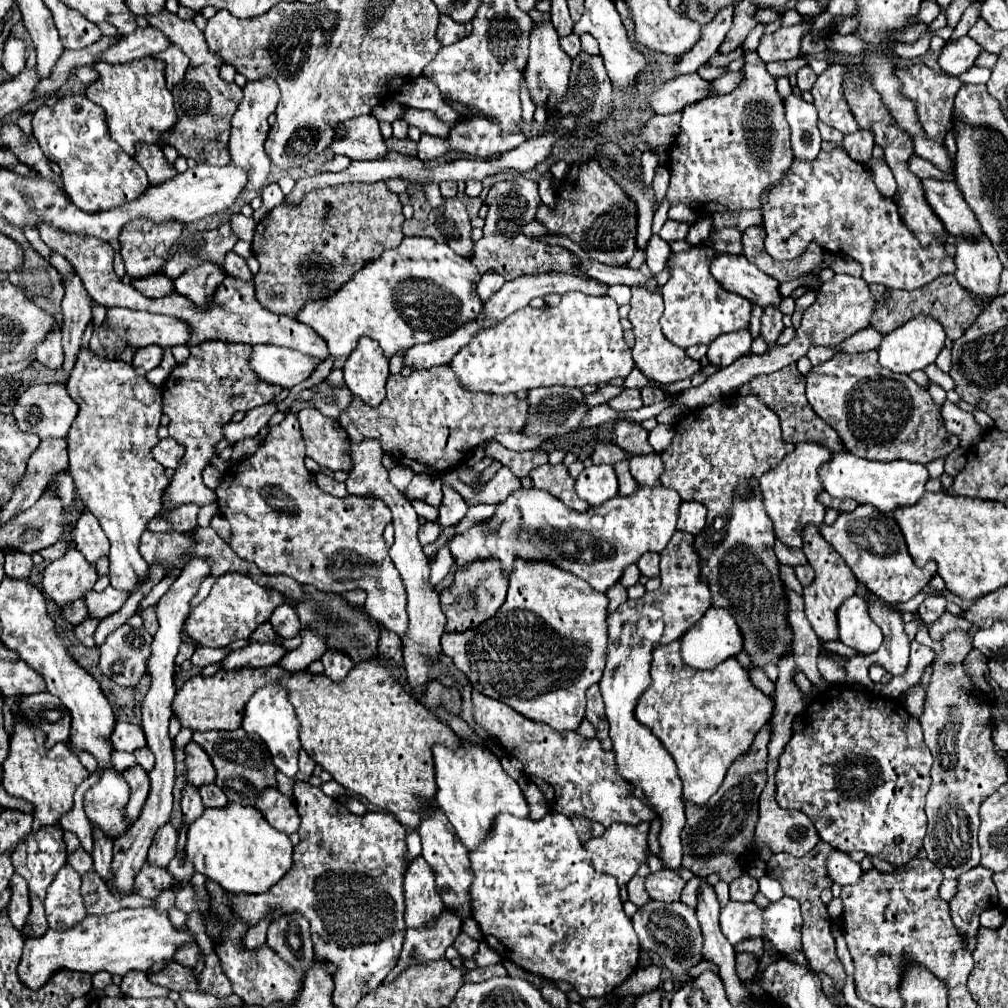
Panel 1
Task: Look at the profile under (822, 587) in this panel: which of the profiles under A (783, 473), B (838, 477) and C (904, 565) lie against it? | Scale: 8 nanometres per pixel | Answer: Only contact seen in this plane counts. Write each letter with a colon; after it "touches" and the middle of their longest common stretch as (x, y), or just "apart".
A: touches (805, 527)
B: apart
C: touches (839, 555)

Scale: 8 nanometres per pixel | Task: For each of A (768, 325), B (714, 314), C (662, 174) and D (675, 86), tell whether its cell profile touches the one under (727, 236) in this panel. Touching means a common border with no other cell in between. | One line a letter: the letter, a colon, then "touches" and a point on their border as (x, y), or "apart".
A: apart
B: touches (711, 247)
C: apart
D: apart

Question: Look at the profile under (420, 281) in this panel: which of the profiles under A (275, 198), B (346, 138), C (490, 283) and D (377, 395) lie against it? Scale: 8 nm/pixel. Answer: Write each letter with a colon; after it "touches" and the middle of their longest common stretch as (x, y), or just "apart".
A: apart
B: apart
C: touches (475, 290)
D: touches (375, 341)

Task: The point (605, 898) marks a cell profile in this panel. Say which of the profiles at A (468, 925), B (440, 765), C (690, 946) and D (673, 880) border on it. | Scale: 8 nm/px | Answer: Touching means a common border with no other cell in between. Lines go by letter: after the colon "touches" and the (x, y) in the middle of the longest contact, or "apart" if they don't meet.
A: touches (478, 926)
B: touches (492, 825)
C: touches (636, 934)
D: apart

